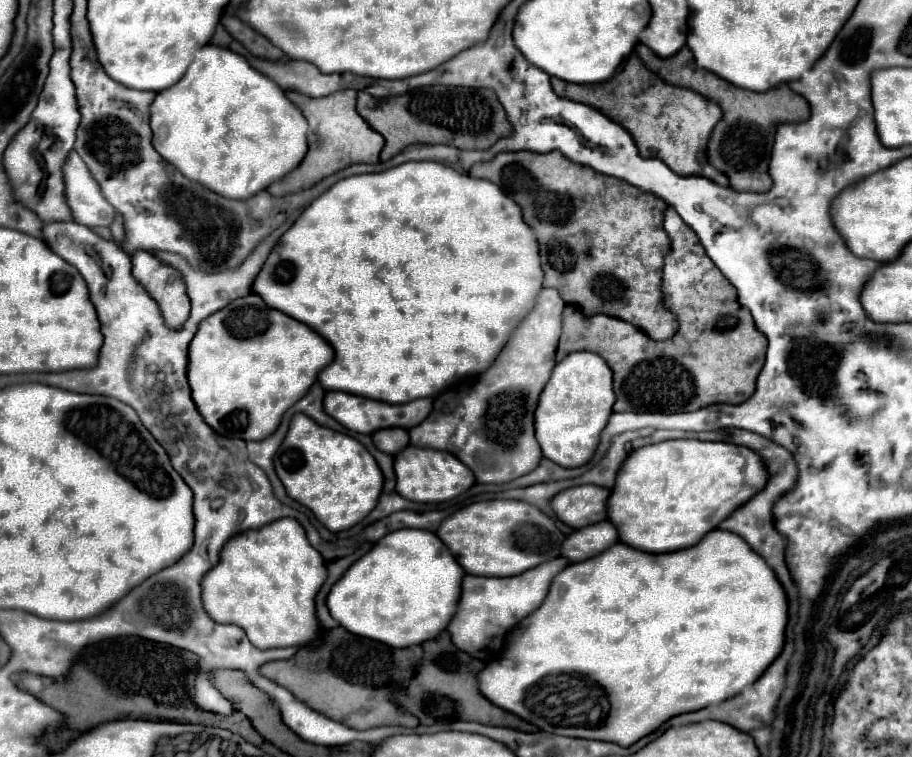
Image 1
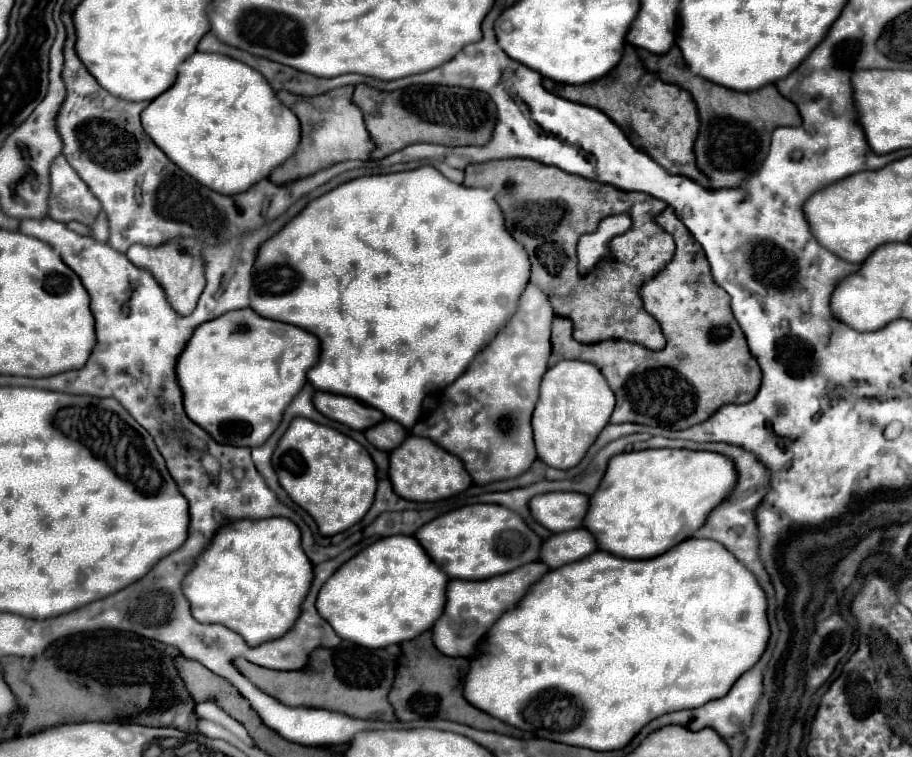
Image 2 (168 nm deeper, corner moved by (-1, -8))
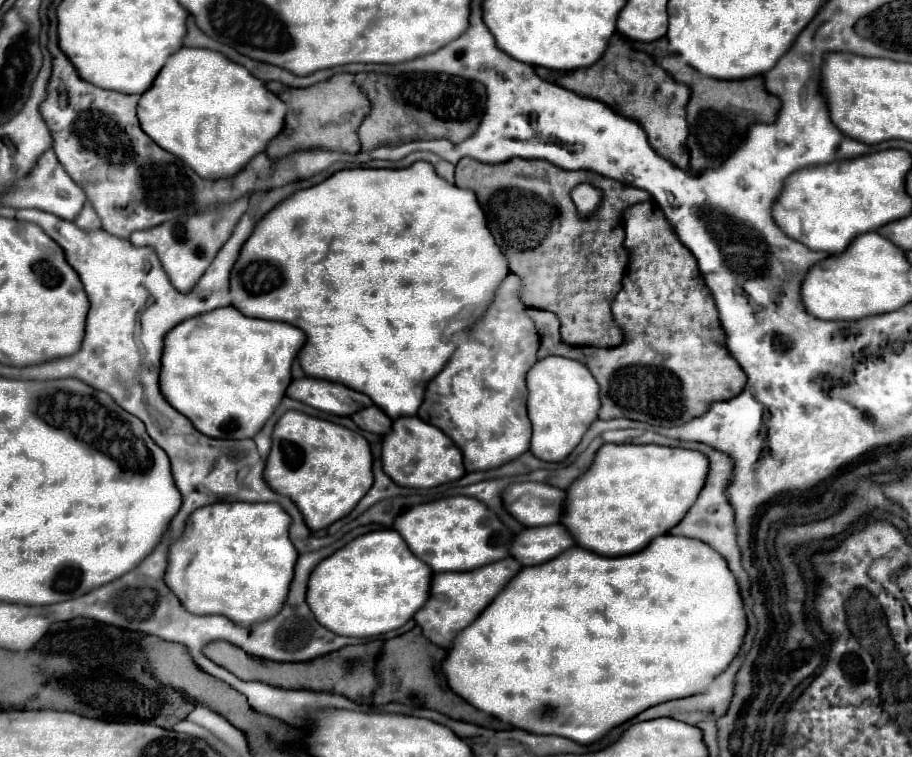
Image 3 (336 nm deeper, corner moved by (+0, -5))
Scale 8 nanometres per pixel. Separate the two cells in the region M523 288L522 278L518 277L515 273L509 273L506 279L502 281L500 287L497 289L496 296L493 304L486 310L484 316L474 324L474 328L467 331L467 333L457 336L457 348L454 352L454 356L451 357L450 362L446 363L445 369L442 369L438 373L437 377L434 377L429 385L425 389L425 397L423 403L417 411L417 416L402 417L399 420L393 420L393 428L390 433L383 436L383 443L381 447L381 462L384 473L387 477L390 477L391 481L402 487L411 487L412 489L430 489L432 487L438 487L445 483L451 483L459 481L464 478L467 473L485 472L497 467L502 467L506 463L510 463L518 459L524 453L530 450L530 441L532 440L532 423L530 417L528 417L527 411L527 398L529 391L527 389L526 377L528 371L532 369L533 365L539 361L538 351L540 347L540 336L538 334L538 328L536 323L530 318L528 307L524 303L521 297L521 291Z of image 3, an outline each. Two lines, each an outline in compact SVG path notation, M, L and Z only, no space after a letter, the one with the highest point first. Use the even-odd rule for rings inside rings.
M509 273L493 304L467 333L457 336L457 348L445 369L425 389L417 417L434 425L462 452L467 473L502 467L530 450L532 423L528 417L526 377L539 361L540 336L521 297L522 278Z
M417 416L393 420L392 431L383 436L381 455L384 473L391 481L402 487L430 489L459 481L467 475L462 452L454 441L443 431L421 421Z

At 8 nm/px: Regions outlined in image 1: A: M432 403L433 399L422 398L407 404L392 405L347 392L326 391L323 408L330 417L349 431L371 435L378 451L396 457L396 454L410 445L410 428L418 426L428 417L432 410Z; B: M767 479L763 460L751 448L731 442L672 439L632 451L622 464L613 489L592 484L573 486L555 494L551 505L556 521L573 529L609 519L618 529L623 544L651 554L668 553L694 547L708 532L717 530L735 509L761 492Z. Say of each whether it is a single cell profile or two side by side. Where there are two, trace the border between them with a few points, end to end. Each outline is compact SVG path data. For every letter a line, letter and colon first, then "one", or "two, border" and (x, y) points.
A: two, border (408, 430), (404, 427), (386, 427), (377, 429), (370, 434)
B: two, border (611, 489), (607, 497), (608, 518)

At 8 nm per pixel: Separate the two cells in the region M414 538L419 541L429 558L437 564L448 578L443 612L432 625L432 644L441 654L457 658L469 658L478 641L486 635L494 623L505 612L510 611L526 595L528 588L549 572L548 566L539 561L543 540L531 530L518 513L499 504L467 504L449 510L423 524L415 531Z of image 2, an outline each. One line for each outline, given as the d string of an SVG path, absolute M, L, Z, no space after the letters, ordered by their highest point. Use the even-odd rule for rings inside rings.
M491 503L467 504L449 510L423 524L415 531L414 538L440 571L450 579L460 580L491 579L539 561L543 543L518 513Z
M536 561L523 564L523 567L515 568L515 571L507 572L506 575L492 576L491 579L449 579L443 612L432 625L432 644L445 656L469 658L474 653L478 641L494 627L496 620L518 604L528 588L549 570L548 566Z

